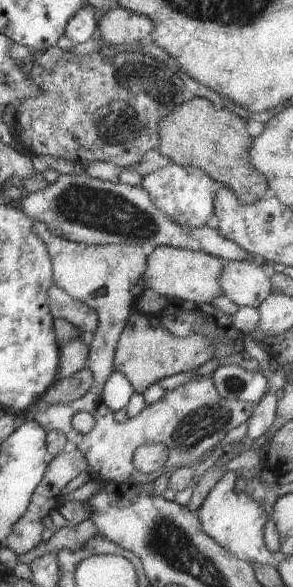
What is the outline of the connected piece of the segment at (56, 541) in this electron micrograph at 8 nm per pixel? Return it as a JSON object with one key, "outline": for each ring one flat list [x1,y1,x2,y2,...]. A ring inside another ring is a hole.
{"outline":[[90,519,82,521,77,525,68,523,65,527,55,529,49,541,40,542,28,553,18,555,19,562,29,564,33,559,42,557,42,555,46,555,50,551,62,551,62,549,76,551,76,549,84,547,84,543,96,535,100,536,100,533,98,533,96,525]]}

